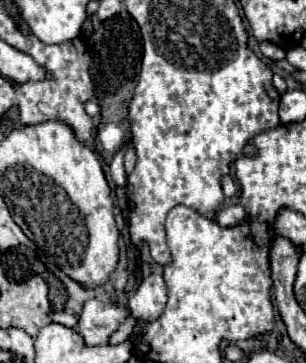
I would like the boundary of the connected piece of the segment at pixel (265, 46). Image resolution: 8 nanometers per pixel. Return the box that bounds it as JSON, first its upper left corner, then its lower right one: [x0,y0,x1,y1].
[260,41,286,61]

